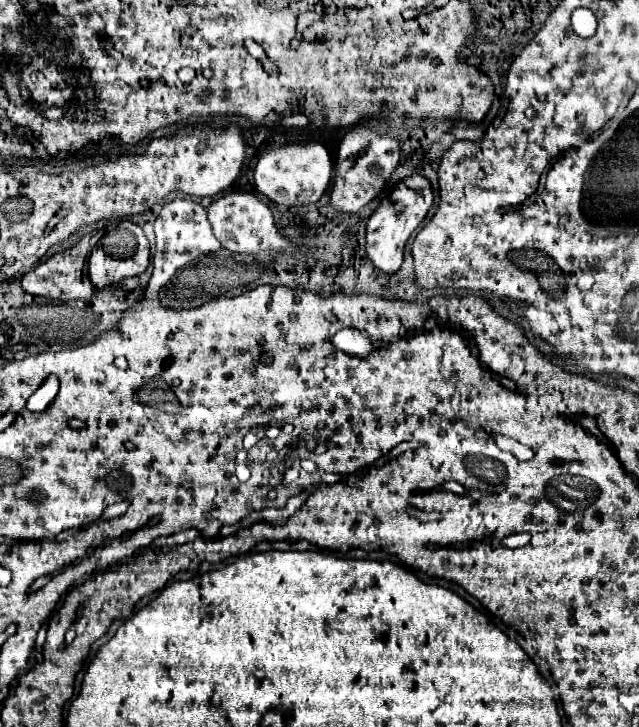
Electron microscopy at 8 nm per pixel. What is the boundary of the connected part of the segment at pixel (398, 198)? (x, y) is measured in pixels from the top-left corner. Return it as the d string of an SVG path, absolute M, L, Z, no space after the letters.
M410 175L398 181L388 195L380 201L376 211L370 215L366 223L366 253L372 263L384 273L396 273L402 265L402 253L412 231L424 221L428 209L434 203L432 185L424 175Z

